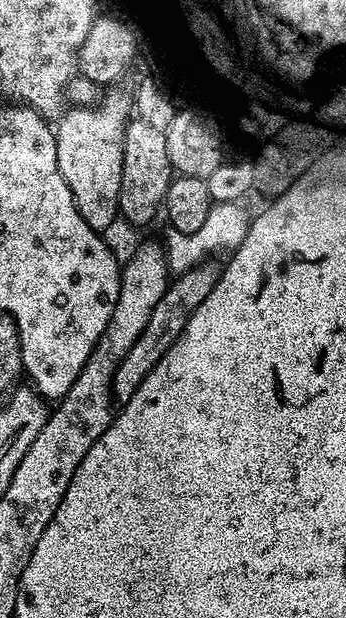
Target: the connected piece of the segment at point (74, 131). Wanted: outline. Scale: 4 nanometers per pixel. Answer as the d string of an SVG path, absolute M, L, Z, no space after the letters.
M118 90L107 91L110 93L95 108L74 108L70 113L67 111L57 121L59 124L54 138L58 169L76 210L80 218L84 218L84 222L88 222L88 226L99 234L105 233L105 228L113 222L114 216L116 220L119 215L122 142L132 112L131 101L114 91Z

